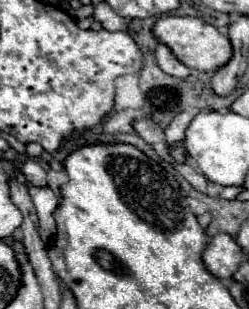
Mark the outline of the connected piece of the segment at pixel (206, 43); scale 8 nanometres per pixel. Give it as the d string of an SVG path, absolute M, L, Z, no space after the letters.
M162 16L154 24L154 36L158 42L166 44L170 52L188 68L196 68L202 72L214 72L224 66L232 56L232 46L226 36L222 36L214 26L206 24L202 18L190 16Z

